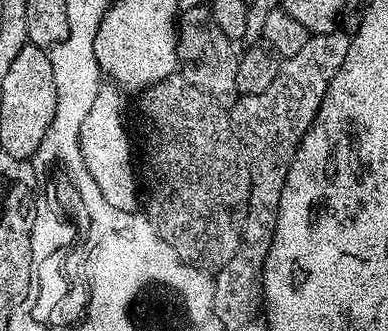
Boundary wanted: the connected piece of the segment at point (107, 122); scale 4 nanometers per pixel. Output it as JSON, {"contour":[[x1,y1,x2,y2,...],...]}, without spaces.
{"contour":[[108,84,102,85,97,92,95,104,91,104,91,112,81,122,77,133,81,145,81,159,87,164,87,172,91,172,91,180,95,180,99,192,119,212,134,212,138,209,137,178,129,167,129,138,125,135,125,118,121,115,121,94,112,90]]}

